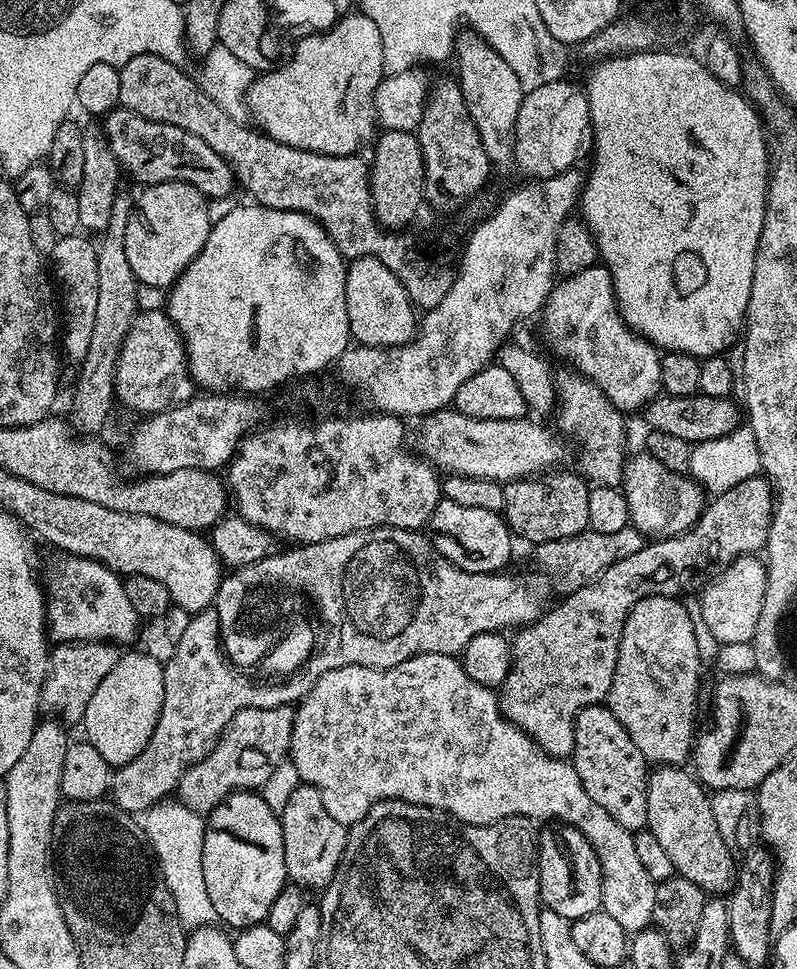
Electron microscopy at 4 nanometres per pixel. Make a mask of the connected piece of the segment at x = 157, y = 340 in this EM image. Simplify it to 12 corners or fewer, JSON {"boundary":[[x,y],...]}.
{"boundary":[[167,311],[137,315],[116,359],[116,395],[140,414],[194,395]]}

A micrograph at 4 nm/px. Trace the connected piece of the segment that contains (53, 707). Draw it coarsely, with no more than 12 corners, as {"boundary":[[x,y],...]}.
{"boundary":[[56,644],[40,707],[79,725],[102,678],[115,644]]}

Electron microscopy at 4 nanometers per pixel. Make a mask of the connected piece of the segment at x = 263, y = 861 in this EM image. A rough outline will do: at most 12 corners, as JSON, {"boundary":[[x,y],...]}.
{"boundary":[[252,790],[207,813],[202,875],[229,929],[288,880],[280,818]]}

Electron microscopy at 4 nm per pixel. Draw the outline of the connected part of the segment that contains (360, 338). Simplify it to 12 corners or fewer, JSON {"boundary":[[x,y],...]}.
{"boundary":[[375,256],[346,267],[351,339],[393,348],[414,339],[418,312]]}

